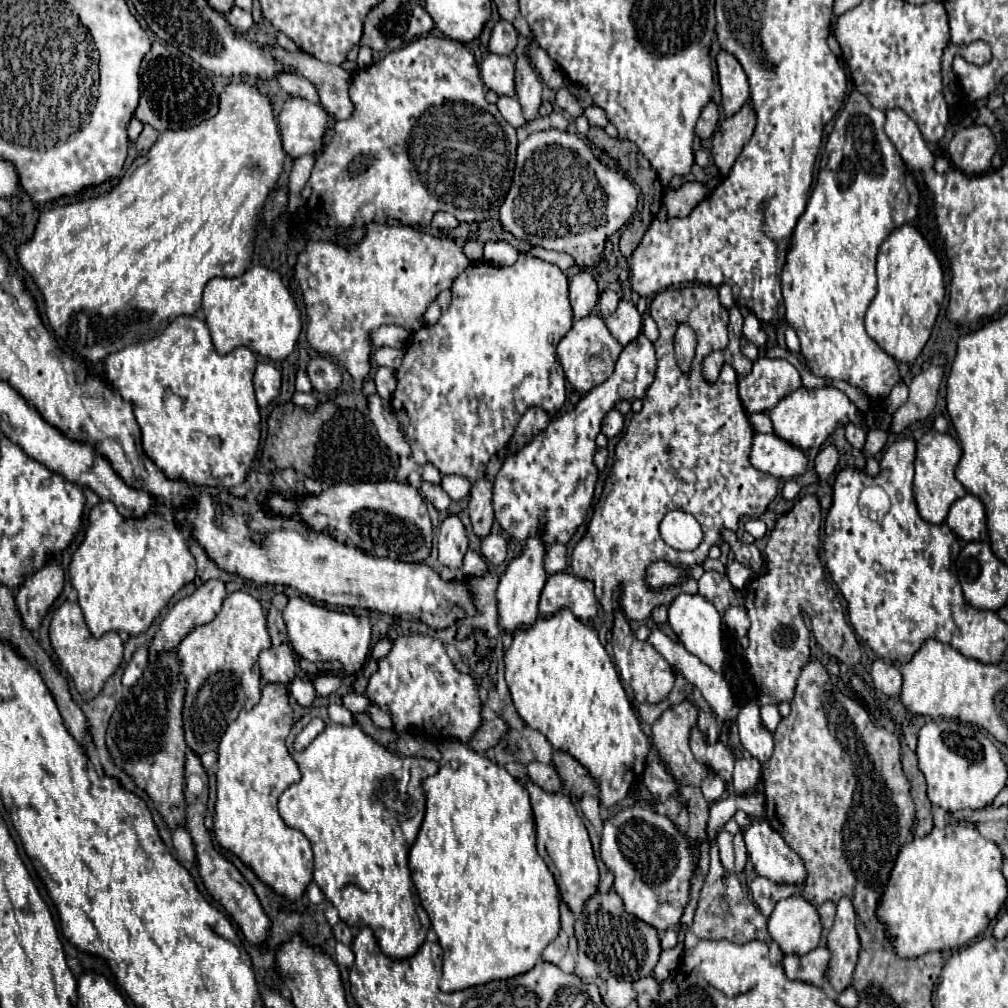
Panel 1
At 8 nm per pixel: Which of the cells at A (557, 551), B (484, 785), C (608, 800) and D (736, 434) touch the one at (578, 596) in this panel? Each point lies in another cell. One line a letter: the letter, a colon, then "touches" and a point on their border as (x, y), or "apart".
A: touches (557, 571)
B: apart
C: touches (570, 611)
D: touches (589, 582)

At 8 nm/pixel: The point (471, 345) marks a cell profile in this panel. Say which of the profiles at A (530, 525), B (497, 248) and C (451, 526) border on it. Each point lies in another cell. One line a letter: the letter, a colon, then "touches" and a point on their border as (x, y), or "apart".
A: touches (558, 412)
B: touches (502, 266)
C: apart

